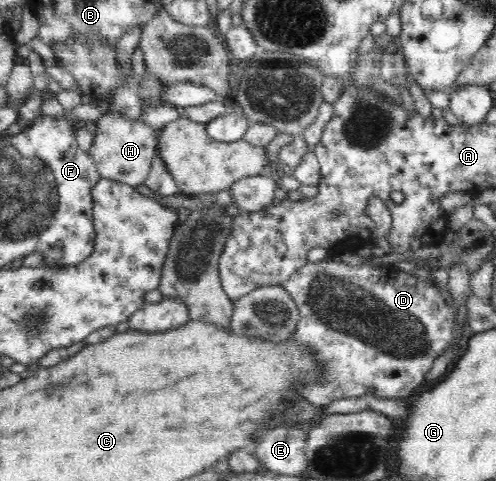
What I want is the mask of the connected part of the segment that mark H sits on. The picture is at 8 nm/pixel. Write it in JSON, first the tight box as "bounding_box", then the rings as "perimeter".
{"bounding_box":[88,111,157,187],"perimeter":[[[109,111],[94,122],[97,130],[88,153],[92,156],[100,175],[133,187],[144,184],[155,158],[157,132],[140,118],[132,120],[120,114],[111,114]]]}

